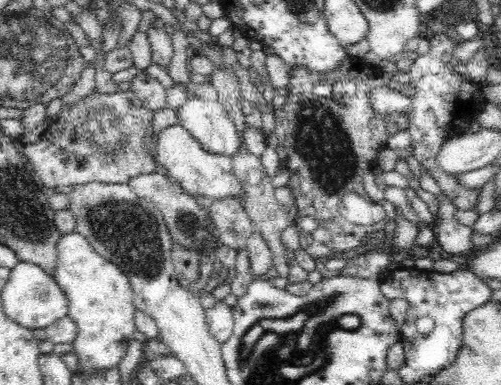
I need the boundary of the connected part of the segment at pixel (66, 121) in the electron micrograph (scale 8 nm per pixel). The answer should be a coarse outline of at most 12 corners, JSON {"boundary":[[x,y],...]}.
{"boundary":[[92,93],[35,143],[37,182],[126,184],[156,173],[153,111]]}

